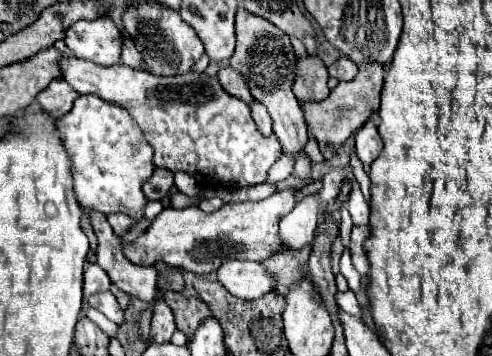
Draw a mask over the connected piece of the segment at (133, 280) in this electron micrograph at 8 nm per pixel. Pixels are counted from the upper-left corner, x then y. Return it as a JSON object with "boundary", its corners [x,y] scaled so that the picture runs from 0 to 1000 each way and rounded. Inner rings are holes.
{"boundary":[[[181,593],[181,604],[201,671],[197,739],[217,761],[226,789],[242,812],[250,812],[258,829],[278,834],[295,851],[311,851],[323,812],[319,801],[323,761],[315,750],[287,750],[258,733],[250,722],[250,694],[242,683],[242,666],[230,660],[230,643],[217,626],[217,610],[197,593]]]}

